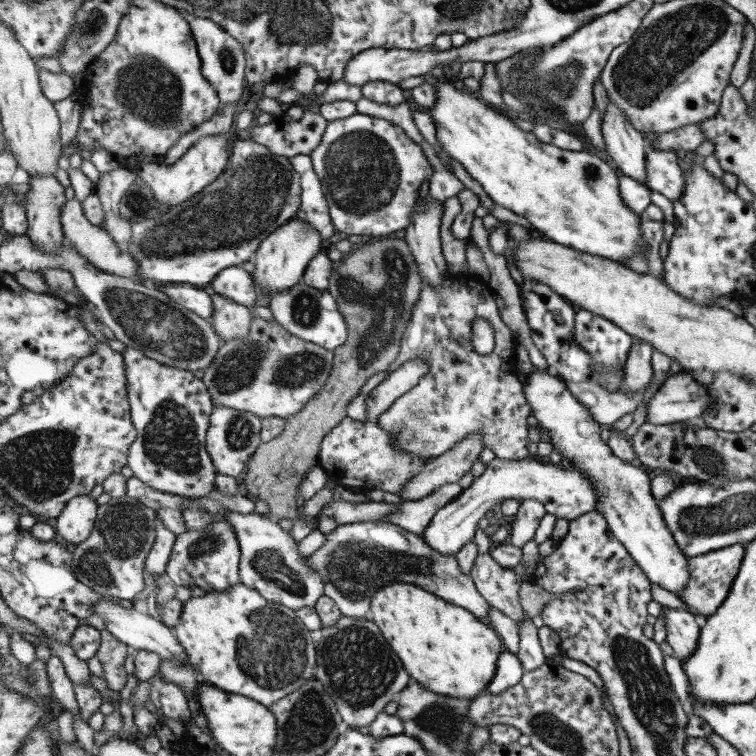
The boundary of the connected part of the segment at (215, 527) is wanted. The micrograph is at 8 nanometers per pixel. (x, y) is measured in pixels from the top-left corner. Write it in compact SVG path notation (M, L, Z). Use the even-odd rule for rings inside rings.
M212 516L212 524L202 532L187 530L176 536L173 555L167 568L167 576L179 586L198 586L204 591L227 591L241 582L241 544L235 528L224 518Z

